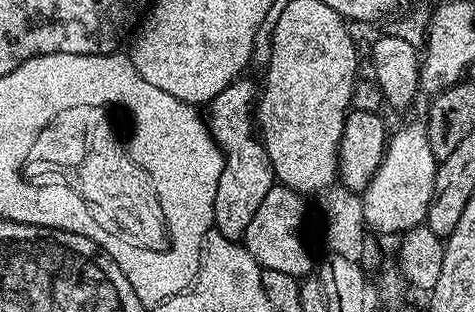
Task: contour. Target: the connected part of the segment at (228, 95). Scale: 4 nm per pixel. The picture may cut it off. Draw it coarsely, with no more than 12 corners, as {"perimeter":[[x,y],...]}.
{"perimeter":[[236,78],[207,106],[225,156],[213,224],[241,242],[275,185],[255,133],[258,83]]}

